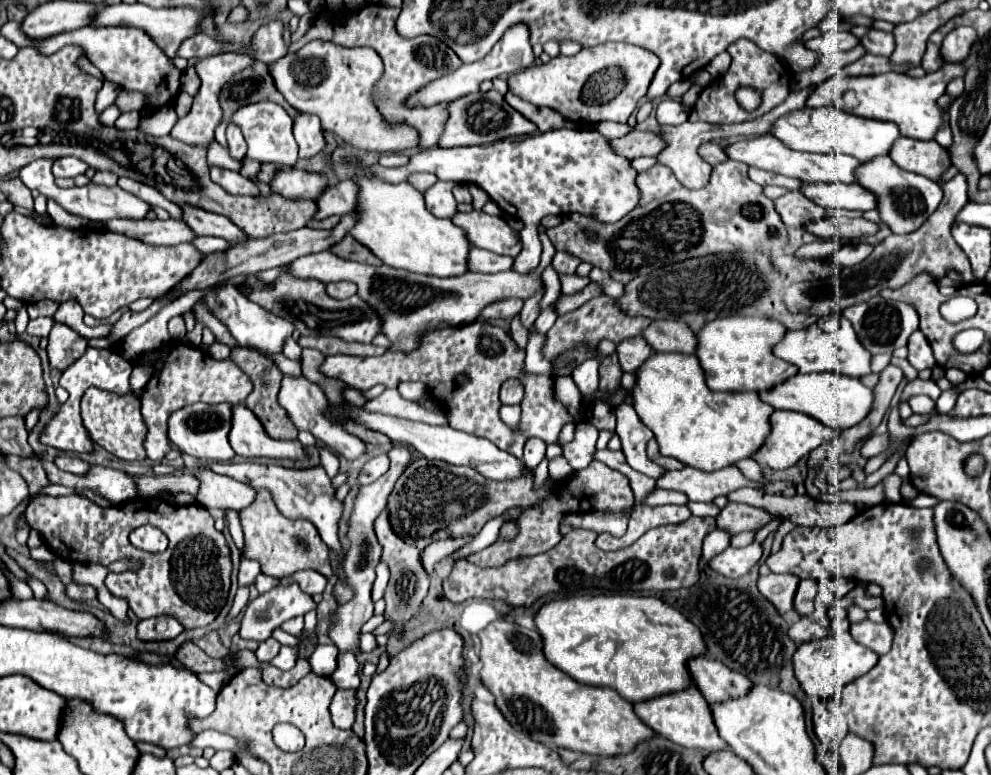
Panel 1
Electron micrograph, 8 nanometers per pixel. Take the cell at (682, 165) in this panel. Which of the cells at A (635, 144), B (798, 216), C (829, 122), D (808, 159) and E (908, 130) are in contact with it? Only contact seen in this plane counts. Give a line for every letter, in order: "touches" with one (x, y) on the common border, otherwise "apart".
A: touches (663, 141)
B: apart
C: touches (783, 115)
D: touches (753, 137)
E: touches (809, 95)

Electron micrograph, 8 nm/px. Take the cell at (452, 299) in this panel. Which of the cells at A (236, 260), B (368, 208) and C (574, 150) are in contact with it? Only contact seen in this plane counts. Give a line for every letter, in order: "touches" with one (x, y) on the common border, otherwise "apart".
A: touches (269, 268)
B: touches (423, 273)
C: touches (539, 261)

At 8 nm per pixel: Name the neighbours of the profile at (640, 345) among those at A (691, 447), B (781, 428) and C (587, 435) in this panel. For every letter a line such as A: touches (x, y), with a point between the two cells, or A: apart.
A: touches (644, 361)
B: apart
C: apart

